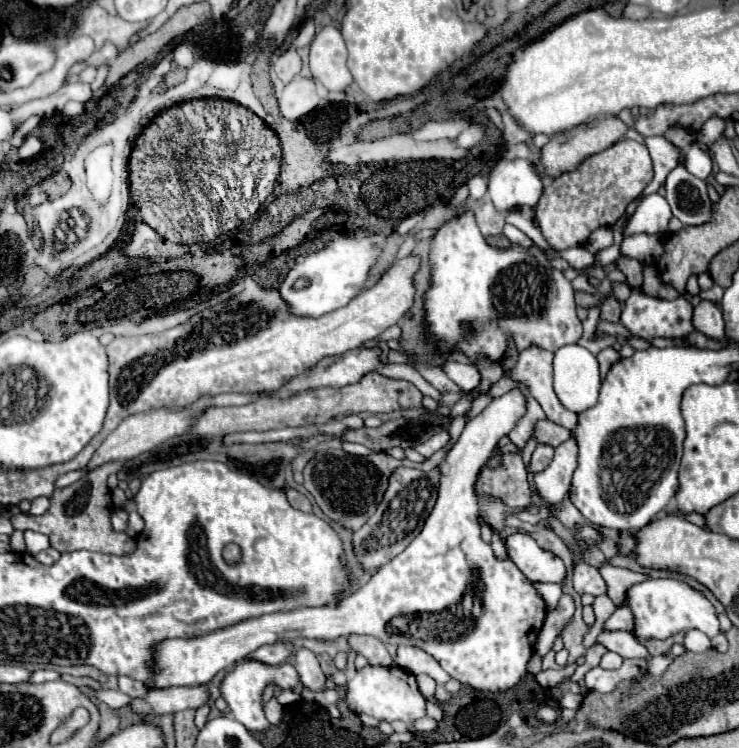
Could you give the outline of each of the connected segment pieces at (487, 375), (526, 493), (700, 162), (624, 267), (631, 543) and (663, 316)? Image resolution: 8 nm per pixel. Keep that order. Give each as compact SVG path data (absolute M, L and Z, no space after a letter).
M477 361L475 367L481 371L483 375L483 381L481 385L475 389L475 393L485 393L485 389L489 389L491 383L497 383L503 375L503 367L499 363L493 363L493 361Z
M515 453L503 455L503 465L499 469L483 467L479 481L475 485L479 495L501 497L505 505L515 511L527 509L531 505L531 487L527 481L527 469L523 459Z
M691 143L687 155L685 155L685 167L689 173L693 173L699 179L707 179L713 171L713 163L711 163L711 155L701 151L697 147L697 143Z
M621 255L615 263L627 275L627 281L629 281L631 287L635 287L635 289L641 287L641 283L643 283L643 267L641 267L641 263L637 259Z
M623 531L619 545L621 545L619 555L623 555L623 557L633 555L635 549L637 549L637 531L635 531L635 533L633 533L633 531Z
M631 291L631 297L625 303L625 309L621 313L621 323L637 337L643 339L653 339L653 337L685 337L687 333L693 331L691 325L691 303L685 297L673 299L673 301L665 301L665 299L657 299L657 297L649 297L643 295L639 291Z

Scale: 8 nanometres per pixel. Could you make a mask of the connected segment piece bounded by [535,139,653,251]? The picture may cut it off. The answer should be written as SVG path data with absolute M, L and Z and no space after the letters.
M621 139L545 187L539 203L535 205L535 221L539 223L547 243L557 251L585 245L587 237L597 227L611 227L625 213L625 207L641 195L651 179L653 165L647 147L631 139Z

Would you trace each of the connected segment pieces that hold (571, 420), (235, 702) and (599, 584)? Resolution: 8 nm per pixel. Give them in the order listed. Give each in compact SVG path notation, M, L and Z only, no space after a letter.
M529 347L519 353L519 359L513 369L505 371L509 379L515 383L521 383L543 407L549 421L559 423L573 433L573 427L577 427L577 415L573 411L565 411L561 407L561 401L557 399L553 391L553 353Z
M243 659L243 661L235 663L235 667L221 681L221 695L227 701L229 711L249 731L265 731L270 726L265 717L263 705L261 705L261 695L267 685L277 685L281 689L297 689L299 677L297 677L295 667L291 663L283 663L283 665L273 667L273 665L255 661L255 659Z
M585 563L575 565L575 571L573 571L573 587L575 587L575 591L579 595L589 593L593 597L603 595L607 591L605 581L599 575L599 571L595 567L591 567L591 565L585 565Z

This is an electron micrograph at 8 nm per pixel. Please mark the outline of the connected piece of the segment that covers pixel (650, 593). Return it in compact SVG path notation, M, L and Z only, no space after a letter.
M645 579L627 591L629 607L635 615L635 635L639 639L667 639L675 633L699 629L707 637L719 633L719 619L713 603L697 589L679 579Z

